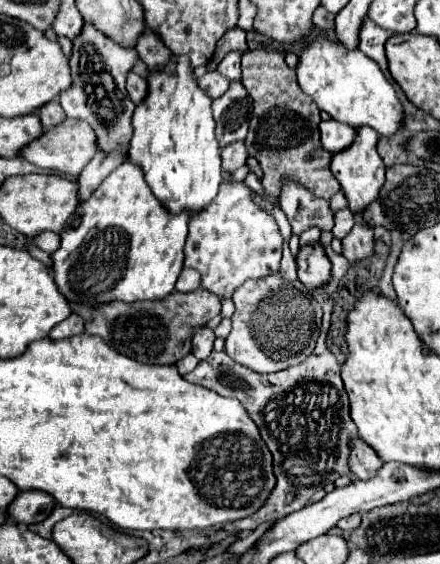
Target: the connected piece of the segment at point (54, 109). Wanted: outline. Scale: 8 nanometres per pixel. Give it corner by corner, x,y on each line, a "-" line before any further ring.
54,99
54,103
48,103
46,107
42,107
42,111
38,111
38,117
40,117
42,125
44,125
46,129
50,129
50,127
60,125
60,123
66,119
66,113
64,113
64,109
60,107
58,99

